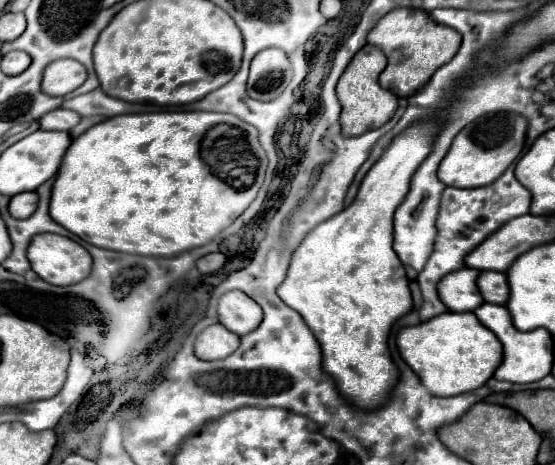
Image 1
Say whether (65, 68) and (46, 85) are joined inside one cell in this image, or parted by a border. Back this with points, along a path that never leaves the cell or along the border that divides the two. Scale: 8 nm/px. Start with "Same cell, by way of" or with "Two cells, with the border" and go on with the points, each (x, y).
Same cell, by way of (55, 76)

